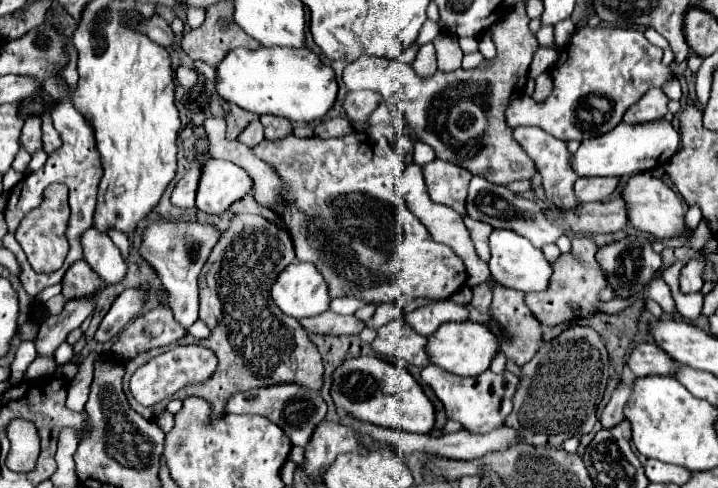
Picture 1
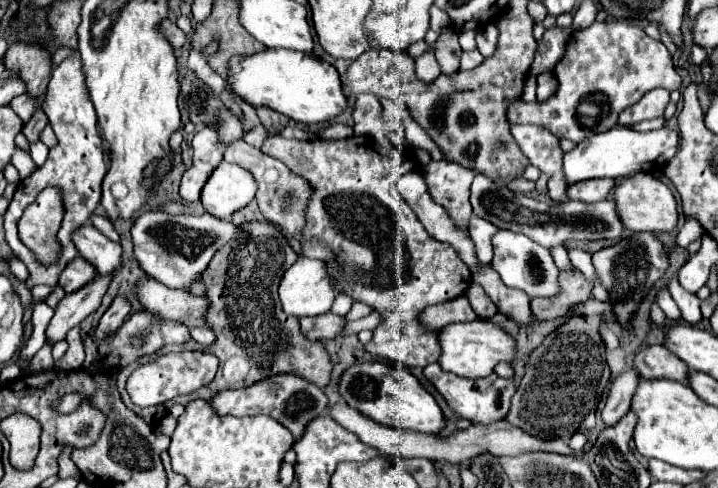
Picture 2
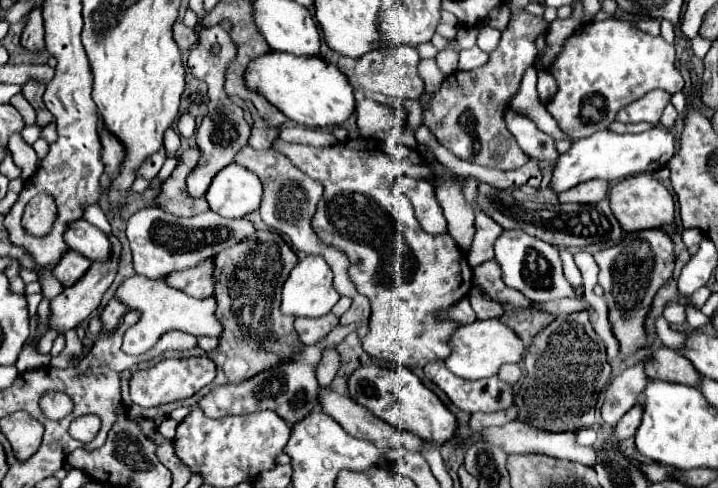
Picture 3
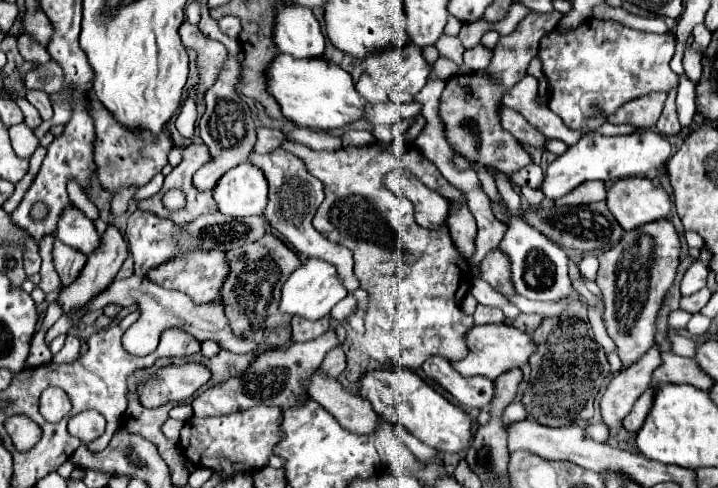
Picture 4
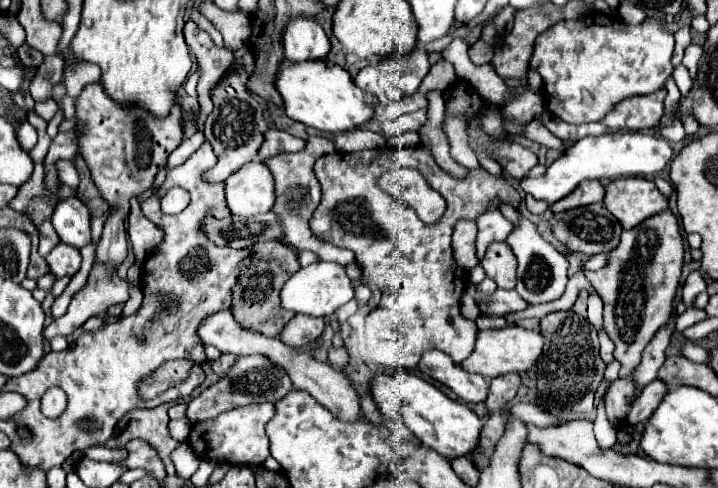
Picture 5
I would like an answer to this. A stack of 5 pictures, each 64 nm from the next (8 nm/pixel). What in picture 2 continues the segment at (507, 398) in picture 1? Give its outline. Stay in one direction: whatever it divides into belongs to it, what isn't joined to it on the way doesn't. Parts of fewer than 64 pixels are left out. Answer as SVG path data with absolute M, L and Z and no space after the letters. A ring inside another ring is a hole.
M428 364L424 368L424 376L434 384L434 388L444 396L448 406L464 420L472 422L474 426L490 426L506 416L510 410L510 398L516 392L514 378L500 378L496 374L490 374L486 378L478 380L466 380L462 376L454 376L440 368L440 364Z

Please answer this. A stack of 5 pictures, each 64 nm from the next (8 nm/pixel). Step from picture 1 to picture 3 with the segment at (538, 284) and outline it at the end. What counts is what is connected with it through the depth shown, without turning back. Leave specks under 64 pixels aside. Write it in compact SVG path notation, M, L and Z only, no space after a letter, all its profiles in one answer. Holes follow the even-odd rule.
M504 230L496 244L496 262L502 270L502 280L506 286L520 290L532 302L546 302L546 300L560 300L560 298L574 298L574 290L570 288L568 280L562 274L562 264L558 258L558 250L538 238L528 236L522 230Z

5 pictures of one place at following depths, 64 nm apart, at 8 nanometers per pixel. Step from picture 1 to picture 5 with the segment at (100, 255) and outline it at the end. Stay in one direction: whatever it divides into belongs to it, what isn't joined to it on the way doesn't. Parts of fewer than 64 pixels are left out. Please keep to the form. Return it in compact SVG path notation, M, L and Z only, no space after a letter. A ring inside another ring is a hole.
M76 196L64 198L58 202L56 212L52 216L54 230L58 238L74 248L84 248L92 244L92 230L90 230L90 212L82 200Z

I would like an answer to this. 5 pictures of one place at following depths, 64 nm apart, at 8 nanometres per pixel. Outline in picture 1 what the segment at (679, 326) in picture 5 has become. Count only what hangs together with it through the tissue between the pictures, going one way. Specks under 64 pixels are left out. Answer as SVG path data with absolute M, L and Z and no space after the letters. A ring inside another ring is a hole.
M654 276L654 280L650 280L650 284L646 284L646 288L642 290L642 298L656 300L662 306L662 310L668 314L672 314L676 310L672 294L670 294L670 286L660 276Z

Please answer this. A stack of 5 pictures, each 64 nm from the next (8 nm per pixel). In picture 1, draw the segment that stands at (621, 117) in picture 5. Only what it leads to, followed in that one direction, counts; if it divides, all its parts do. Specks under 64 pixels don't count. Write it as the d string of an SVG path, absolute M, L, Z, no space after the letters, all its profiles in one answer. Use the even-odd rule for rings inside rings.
M650 88L650 92L646 92L646 96L642 96L642 100L638 100L638 104L632 104L626 114L624 114L624 122L626 124L638 124L638 122L650 122L656 118L662 118L668 108L668 98L660 88Z

